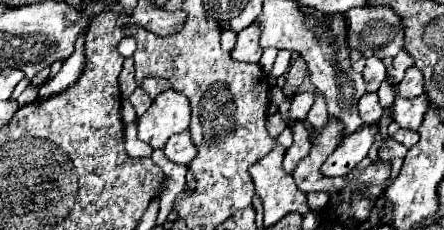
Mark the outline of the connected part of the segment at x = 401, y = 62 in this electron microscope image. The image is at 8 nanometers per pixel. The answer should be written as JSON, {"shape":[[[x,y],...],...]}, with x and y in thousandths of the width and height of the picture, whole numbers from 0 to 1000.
{"shape":[[[901,217],[901,226],[896,226],[896,243],[883,261],[883,296],[874,304],[874,313],[878,313],[878,330],[892,348],[892,365],[905,348],[905,330],[910,330],[914,296],[923,296],[928,278],[932,278],[932,261],[923,252],[923,235],[919,235],[914,217]]]}

